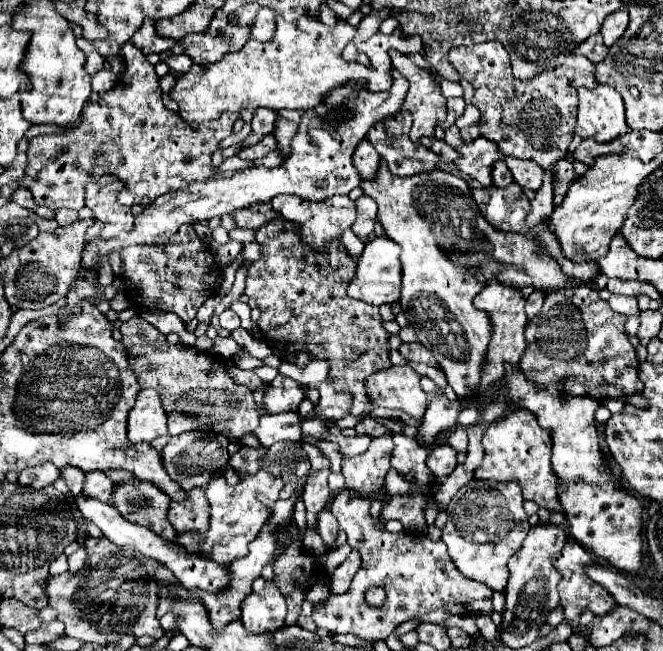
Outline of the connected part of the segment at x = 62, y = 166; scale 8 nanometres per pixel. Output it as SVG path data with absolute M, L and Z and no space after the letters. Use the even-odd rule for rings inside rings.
M132 40L122 46L122 60L126 64L124 74L102 100L84 106L84 122L80 128L30 140L26 176L20 186L30 188L36 204L52 210L80 210L84 207L82 186L102 174L116 174L126 184L124 204L148 206L152 198L168 190L180 190L214 174L210 158L218 142L232 134L232 124L240 116L226 112L218 120L206 122L204 128L192 130L178 112L164 108L154 66Z

